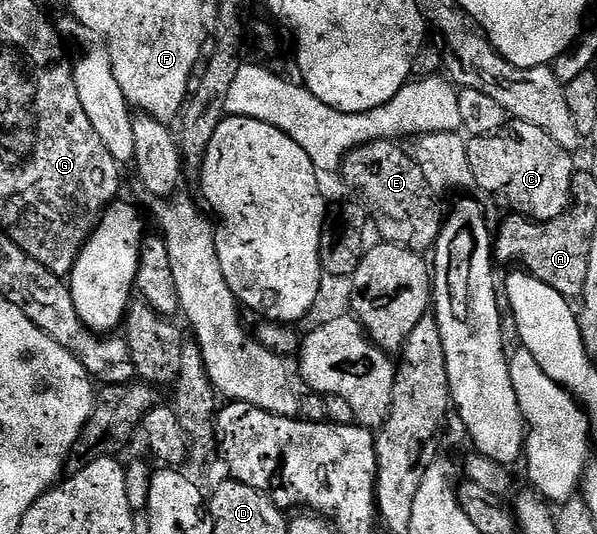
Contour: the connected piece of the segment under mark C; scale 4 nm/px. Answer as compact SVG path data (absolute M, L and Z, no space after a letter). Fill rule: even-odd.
M516 121L504 132L499 132L484 140L468 145L470 179L485 194L505 196L511 210L525 216L534 216L539 220L555 220L570 207L571 186L573 184L574 155L559 146L545 131L530 123Z

